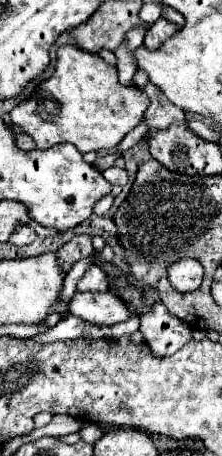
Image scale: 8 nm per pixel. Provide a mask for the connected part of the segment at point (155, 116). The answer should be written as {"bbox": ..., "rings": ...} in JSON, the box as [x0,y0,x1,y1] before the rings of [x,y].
{"bbox":[143,83,185,143],"rings":[[[147,83],[147,87],[143,87],[143,91],[151,99],[151,105],[149,105],[147,113],[145,113],[147,133],[143,135],[143,141],[147,143],[147,139],[151,137],[151,133],[169,129],[171,125],[185,121],[185,113],[179,107],[175,107],[173,103],[169,103],[167,97],[161,93],[161,89],[155,87],[153,83]]]}

